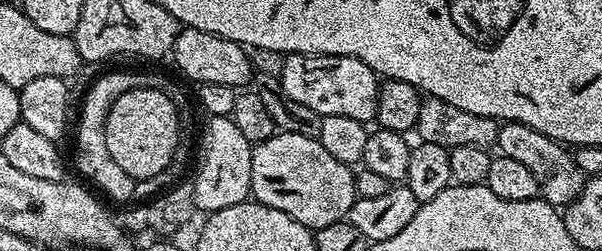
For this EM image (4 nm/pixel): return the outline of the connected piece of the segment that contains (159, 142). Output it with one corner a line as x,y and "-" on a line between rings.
137,89
126,91
109,110
109,119
105,119
105,144
109,146
109,155
136,183
146,183
149,179
159,177
171,161
176,160
175,152
181,149
178,129
177,107
170,101
169,96
161,91

